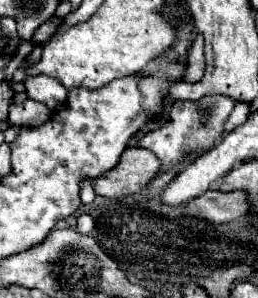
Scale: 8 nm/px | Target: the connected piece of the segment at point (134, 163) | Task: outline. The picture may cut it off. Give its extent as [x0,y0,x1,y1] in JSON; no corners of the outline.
[93,147,161,197]

